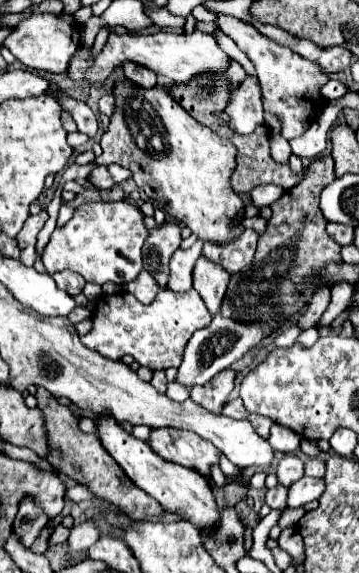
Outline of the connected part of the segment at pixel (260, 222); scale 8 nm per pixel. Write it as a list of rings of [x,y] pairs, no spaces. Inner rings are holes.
[[[255,215],[255,217],[245,218],[243,225],[244,227],[249,227],[249,229],[253,229],[261,237],[265,233],[265,229],[267,229],[267,219],[263,219],[261,215]]]

